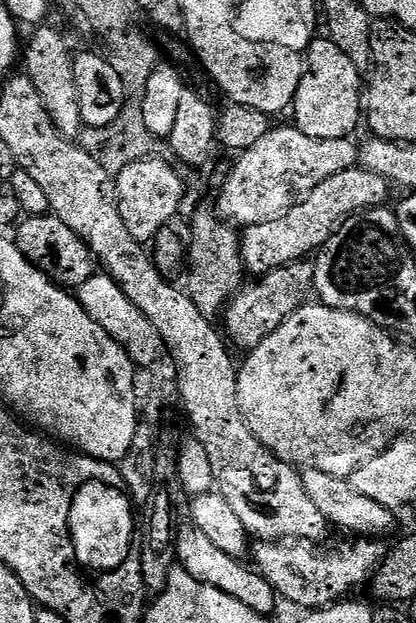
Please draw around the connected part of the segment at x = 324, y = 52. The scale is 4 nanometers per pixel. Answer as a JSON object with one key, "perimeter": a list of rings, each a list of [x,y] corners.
{"perimeter":[[[326,36],[315,37],[308,45],[306,53],[304,76],[299,82],[299,88],[293,100],[292,114],[294,114],[294,126],[302,134],[310,138],[318,138],[319,141],[341,140],[351,137],[358,120],[362,118],[362,103],[364,100],[364,81],[360,78],[359,65],[351,61],[340,46]]]}

